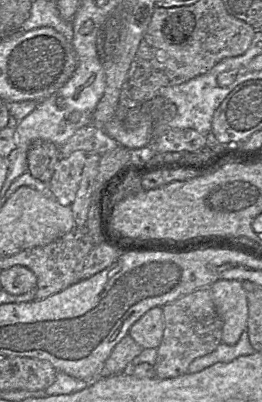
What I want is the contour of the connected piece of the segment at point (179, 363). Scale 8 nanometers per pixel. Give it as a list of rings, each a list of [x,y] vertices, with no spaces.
[[[200,288],[163,306],[164,334],[157,348],[154,364],[157,378],[175,378],[187,373],[189,365],[197,358],[214,351],[222,343],[223,322],[219,317],[209,288]]]

